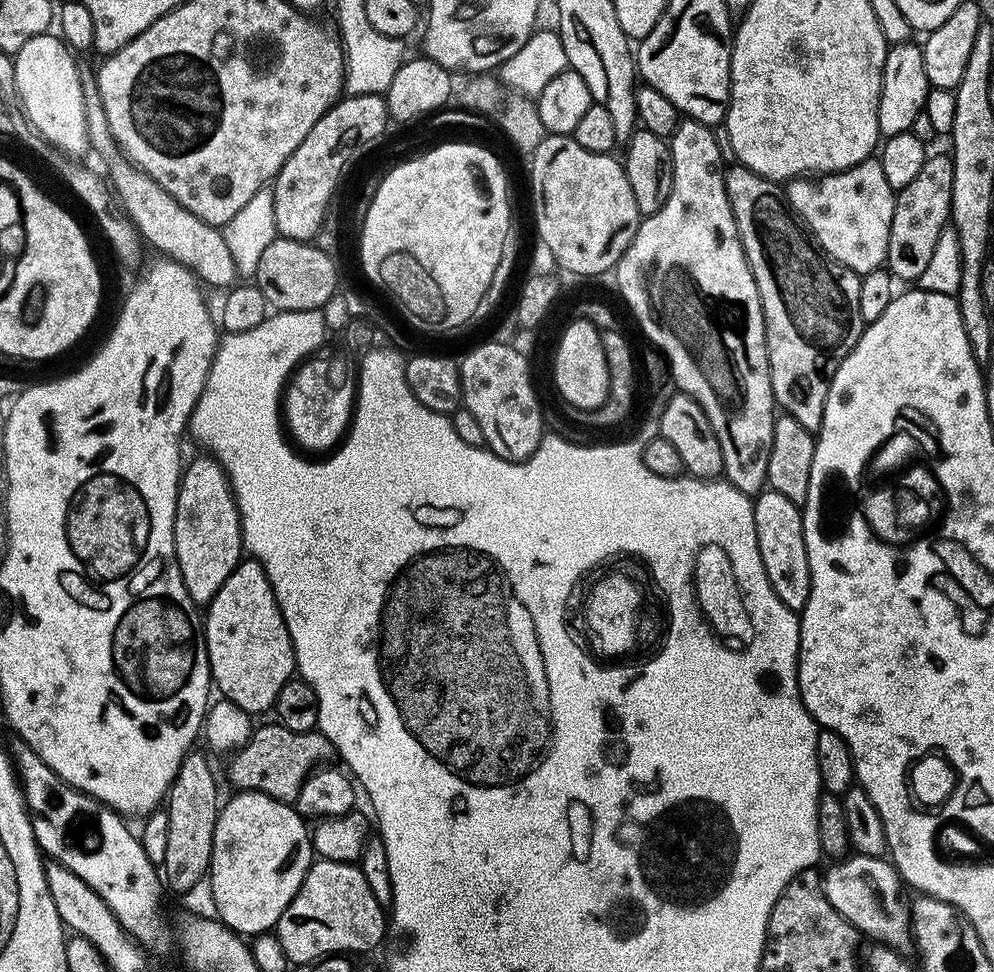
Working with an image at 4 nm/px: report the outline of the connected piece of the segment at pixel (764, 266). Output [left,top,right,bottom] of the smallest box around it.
[724,162,866,434]

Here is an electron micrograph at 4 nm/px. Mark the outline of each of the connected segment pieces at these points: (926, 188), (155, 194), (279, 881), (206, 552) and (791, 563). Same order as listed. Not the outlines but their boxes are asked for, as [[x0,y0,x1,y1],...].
[[886,154,954,281],[80,71,238,290],[210,791,314,938],[174,454,245,606],[754,490,810,612]]

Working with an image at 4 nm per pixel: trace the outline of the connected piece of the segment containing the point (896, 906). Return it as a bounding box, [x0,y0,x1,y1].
[821,853,914,952]

